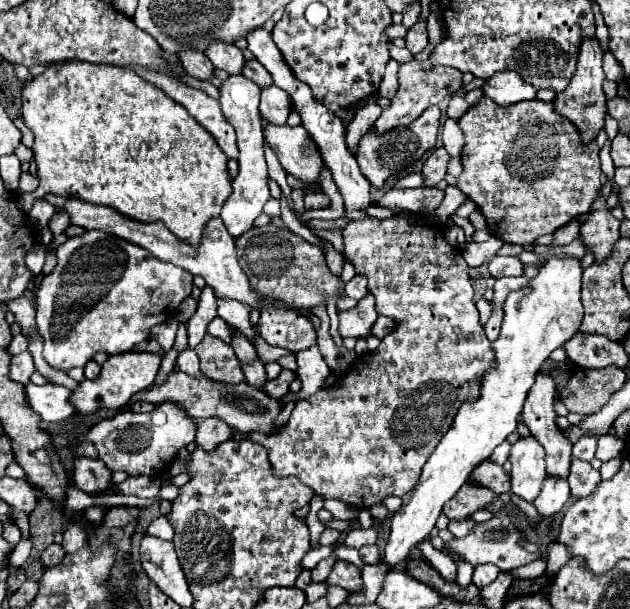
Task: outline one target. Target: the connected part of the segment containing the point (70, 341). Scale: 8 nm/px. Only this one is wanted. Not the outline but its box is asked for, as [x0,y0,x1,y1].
[36,231,194,371]

